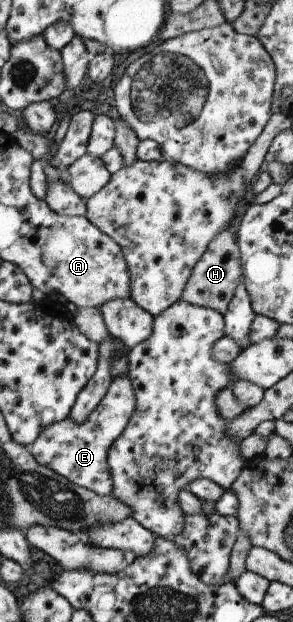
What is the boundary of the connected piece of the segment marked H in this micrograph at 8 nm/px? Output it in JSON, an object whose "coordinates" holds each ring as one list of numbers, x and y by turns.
{"coordinates":[[228,229,222,230,222,232,218,232,214,236,214,240,210,240,210,244,206,246,204,254,194,264,194,268,192,268,188,280,186,280,184,290,182,290,181,299,184,302,211,308,220,314,224,314,226,308,228,308,230,298,234,296,234,290,242,282,242,266,239,260,235,237]]}

